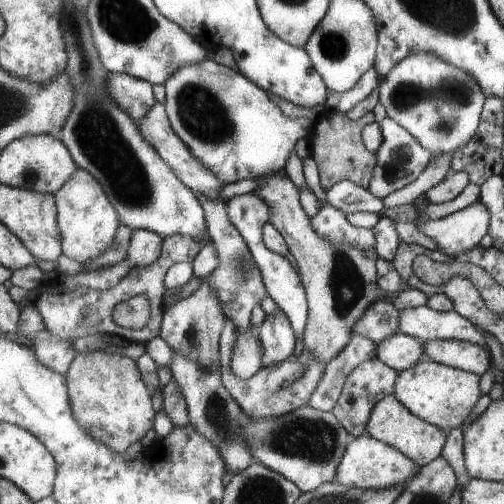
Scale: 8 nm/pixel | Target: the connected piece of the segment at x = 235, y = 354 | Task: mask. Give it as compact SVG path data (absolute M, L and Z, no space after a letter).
M251 324L248 332L236 335L231 353L231 371L241 379L254 376L262 367L263 346Z

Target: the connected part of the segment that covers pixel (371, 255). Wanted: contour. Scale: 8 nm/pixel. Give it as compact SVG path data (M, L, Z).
M284 170L257 179L259 184L254 192L269 206L269 222L280 232L297 260L307 294L308 314L303 348L316 361L327 364L347 346L356 321L382 295L381 290L374 289L378 283L378 253L375 248L362 251L349 243L333 243L318 234L311 224L311 218L302 210L299 189Z

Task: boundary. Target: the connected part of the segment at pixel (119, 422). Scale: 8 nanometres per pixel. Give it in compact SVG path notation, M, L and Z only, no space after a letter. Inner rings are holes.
M106 350L80 353L67 377L75 416L99 441L111 445L119 453L125 453L152 428L156 412L140 369L132 358Z

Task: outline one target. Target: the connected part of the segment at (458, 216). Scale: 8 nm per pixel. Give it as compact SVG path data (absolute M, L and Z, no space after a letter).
M479 200L441 219L427 221L425 233L432 236L440 252L448 256L462 256L478 247L488 233L491 214Z

